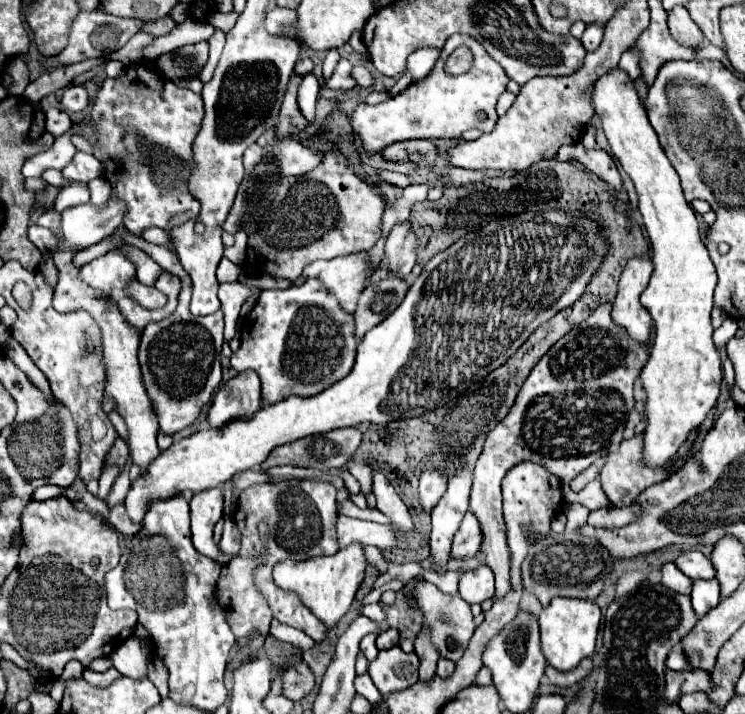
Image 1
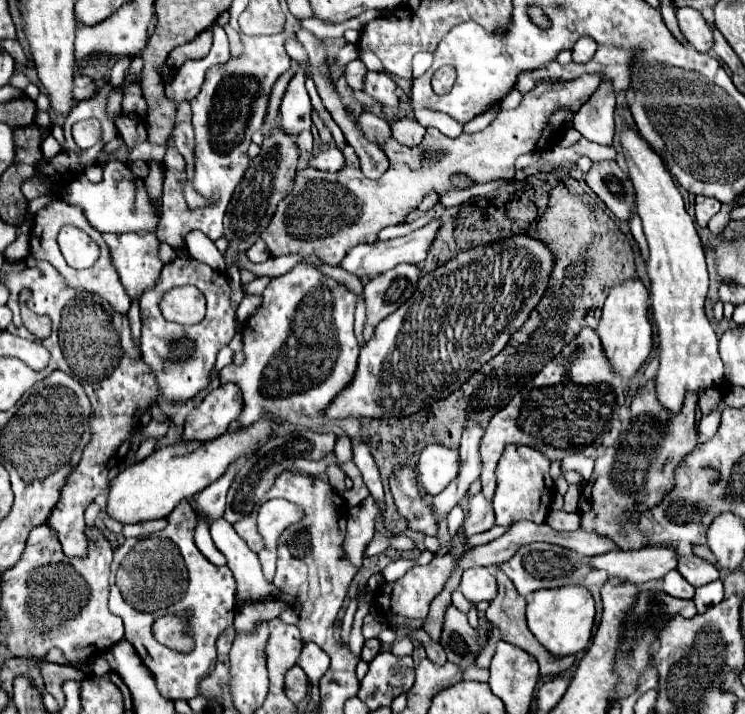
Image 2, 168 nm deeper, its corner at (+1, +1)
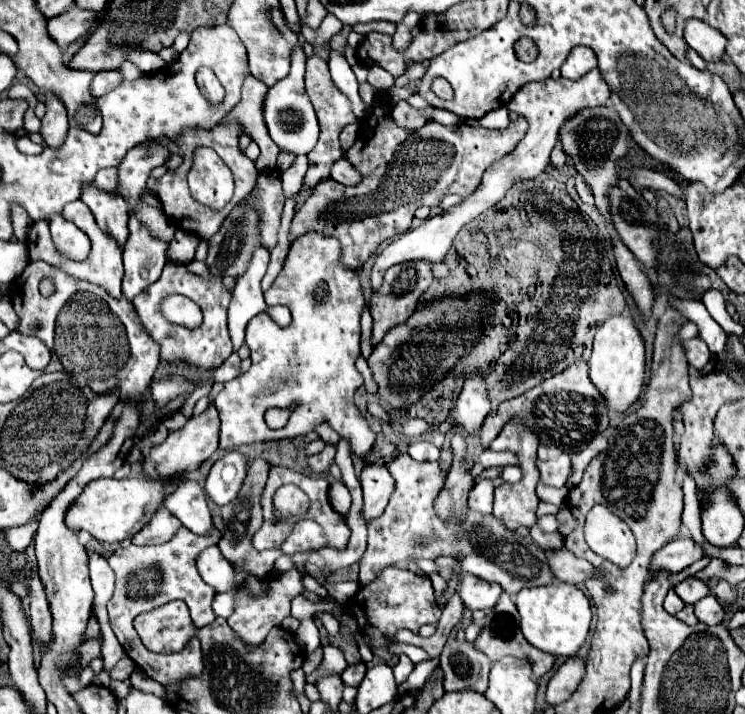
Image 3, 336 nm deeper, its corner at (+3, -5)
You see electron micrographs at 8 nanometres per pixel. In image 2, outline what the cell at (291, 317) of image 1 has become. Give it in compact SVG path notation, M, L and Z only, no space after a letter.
M295 265L289 273L271 279L265 287L261 307L247 319L243 329L245 361L221 369L221 383L235 381L243 391L245 407L233 427L245 427L263 417L277 417L289 425L313 431L331 423L343 427L353 441L353 463L359 467L371 497L385 509L381 475L369 447L361 443L359 421L353 417L345 421L325 421L323 417L327 405L353 379L357 369L359 343L353 333L353 313L355 293L313 267Z

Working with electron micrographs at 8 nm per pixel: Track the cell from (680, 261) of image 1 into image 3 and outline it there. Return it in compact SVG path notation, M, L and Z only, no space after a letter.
M699 337L689 339L689 341L683 343L683 347L685 347L685 355L687 355L687 361L689 361L691 367L701 369L701 367L705 367L709 363L711 353L709 353L709 349L707 349L703 339L699 339Z

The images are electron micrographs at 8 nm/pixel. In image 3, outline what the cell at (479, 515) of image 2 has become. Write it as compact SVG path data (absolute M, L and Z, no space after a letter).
M491 479L479 481L469 491L469 507L483 515L491 515L491 511L493 511L493 483L491 483Z

